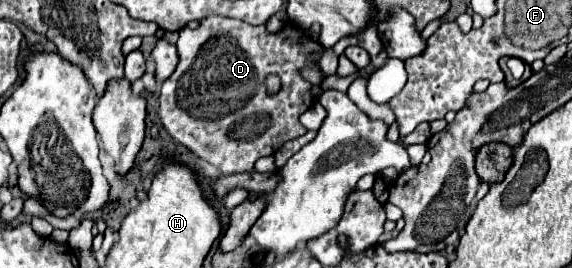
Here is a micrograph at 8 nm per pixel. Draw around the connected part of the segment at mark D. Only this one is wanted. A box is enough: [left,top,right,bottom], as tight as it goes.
[159,16,323,176]

